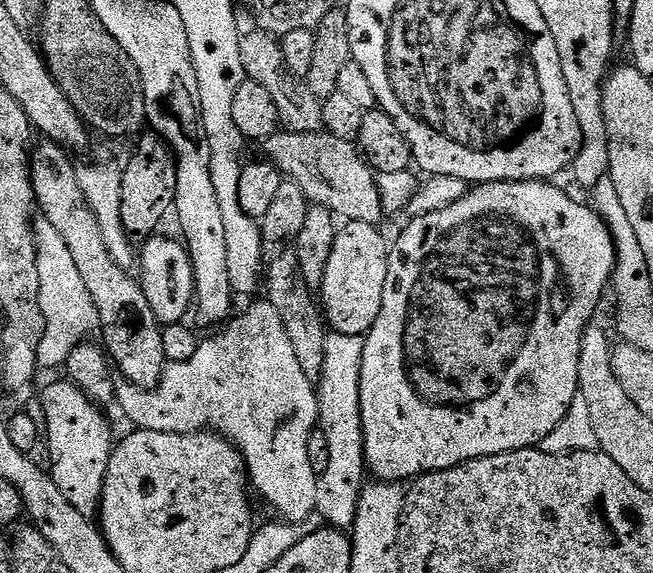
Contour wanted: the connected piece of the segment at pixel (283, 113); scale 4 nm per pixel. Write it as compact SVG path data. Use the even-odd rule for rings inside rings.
M247 8L236 9L236 29L238 30L238 54L242 54L242 66L245 77L265 87L278 109L281 125L290 132L318 132L324 127L322 118L322 101L310 94L307 83L295 76L286 66L280 40L262 30Z

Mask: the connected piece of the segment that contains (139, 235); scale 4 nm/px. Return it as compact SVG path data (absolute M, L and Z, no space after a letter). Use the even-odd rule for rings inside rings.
M144 134L136 142L128 165L122 168L122 224L133 241L144 242L159 229L164 215L173 211L179 170L175 153L160 135Z

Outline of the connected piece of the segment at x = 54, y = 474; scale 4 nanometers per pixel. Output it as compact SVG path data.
M67 378L56 380L44 392L40 404L44 407L44 416L42 415L42 432L46 437L46 448L48 444L48 460L52 463L50 467L50 475L52 481L58 486L58 490L62 490L63 496L70 501L71 505L79 511L79 513L95 517L100 511L100 499L102 498L102 486L106 478L106 470L108 463L112 457L112 449L114 447L114 439L112 440L112 428L108 425L108 420L103 416L101 405L96 404L90 398L86 398L86 394L82 394L82 390L78 385L73 384Z

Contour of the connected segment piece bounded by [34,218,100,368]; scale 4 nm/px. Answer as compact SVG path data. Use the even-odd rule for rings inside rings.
M40 218L35 221L34 231L36 233L36 265L39 274L39 306L44 315L44 333L42 334L42 342L38 342L37 361L41 365L44 364L48 368L63 365L64 360L77 348L79 344L85 343L89 339L88 336L97 331L100 326L98 318L98 310L94 306L94 302L90 298L90 290L86 290L86 282L82 282L82 274L75 265L74 258L70 253L70 248L66 246L66 242L62 242L62 234L58 234L58 230L54 230L54 226L50 226L50 222Z

